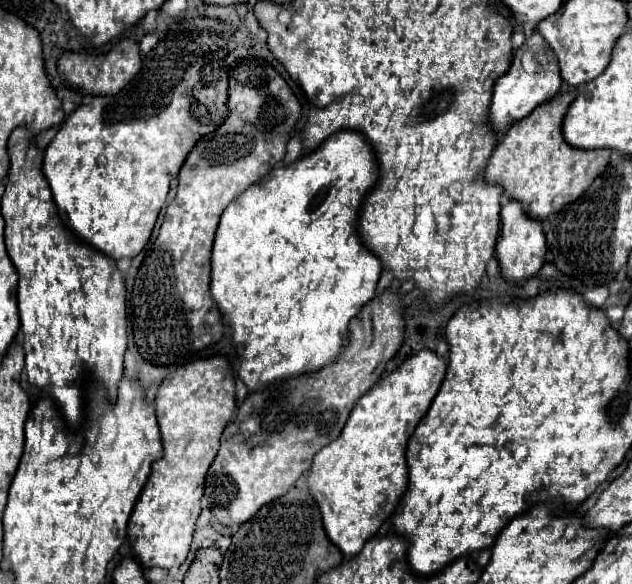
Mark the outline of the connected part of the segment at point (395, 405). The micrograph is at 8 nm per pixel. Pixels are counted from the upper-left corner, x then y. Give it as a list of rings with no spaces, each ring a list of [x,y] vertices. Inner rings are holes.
[[[424,349],[412,355],[360,397],[340,437],[314,455],[306,475],[308,493],[318,503],[328,539],[344,557],[354,557],[398,505],[408,485],[404,457],[408,439],[426,415],[444,373],[446,363],[434,351]]]

